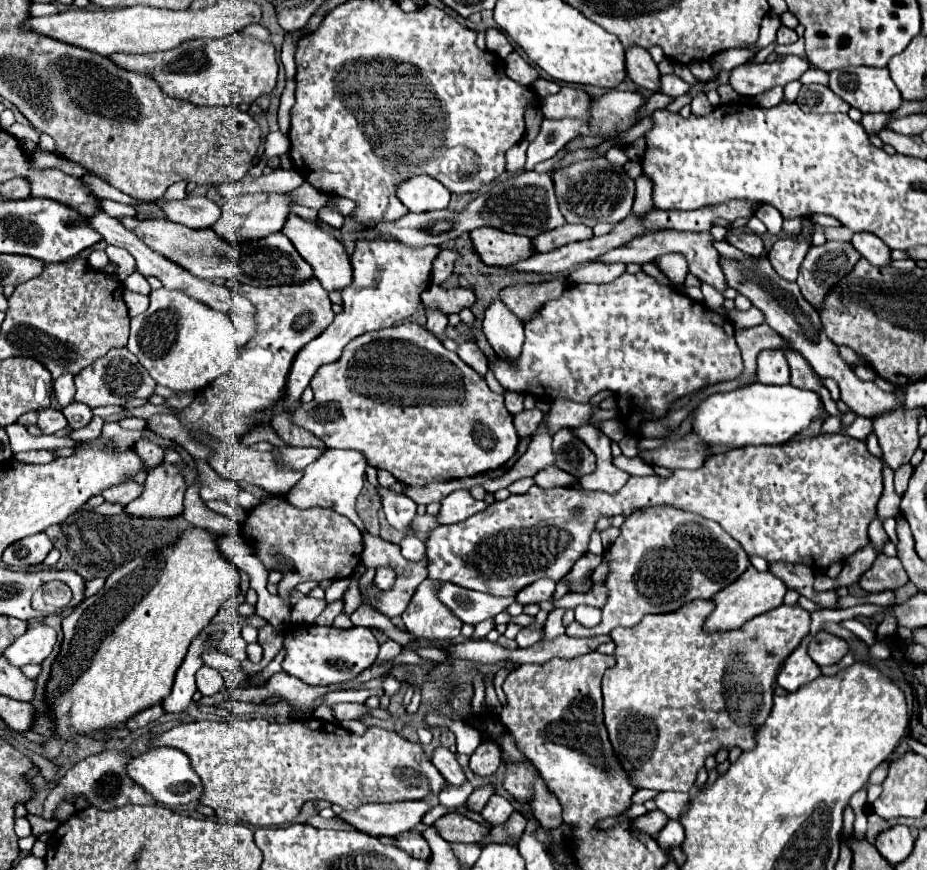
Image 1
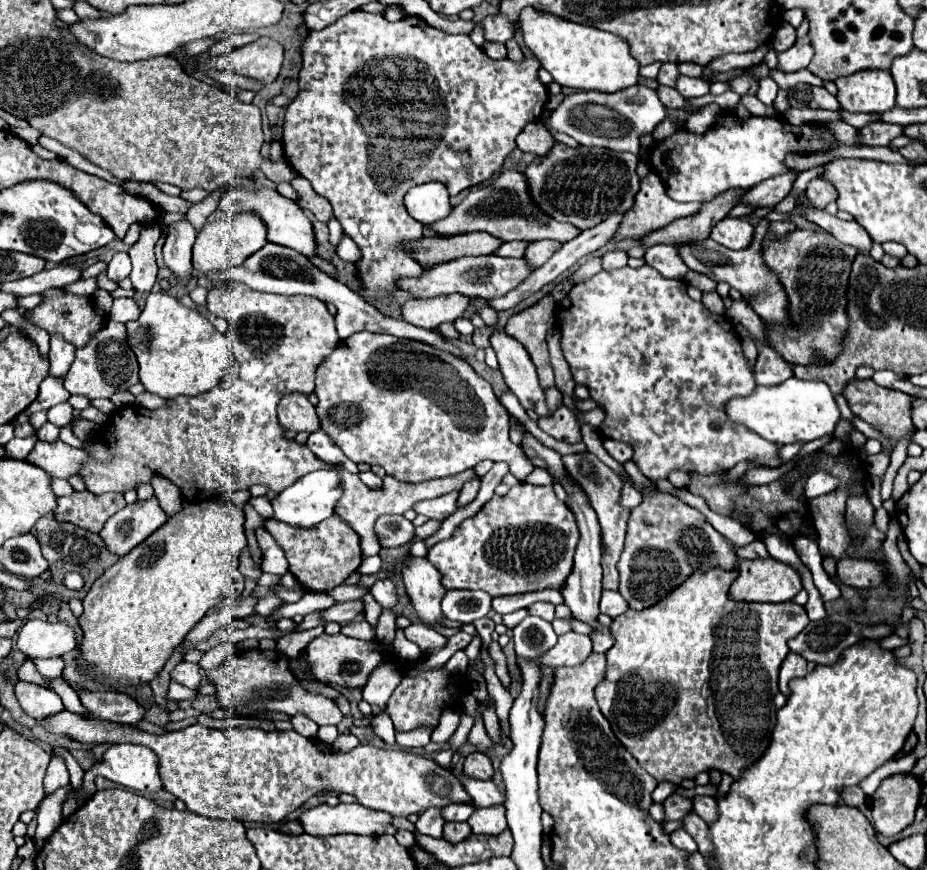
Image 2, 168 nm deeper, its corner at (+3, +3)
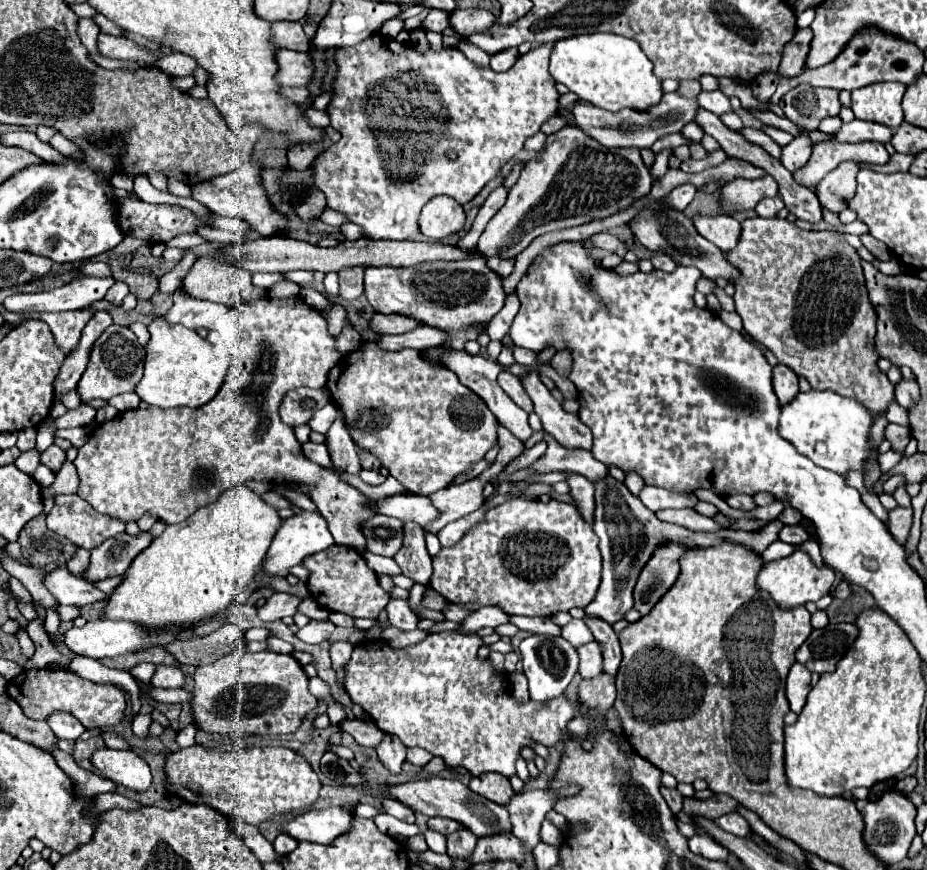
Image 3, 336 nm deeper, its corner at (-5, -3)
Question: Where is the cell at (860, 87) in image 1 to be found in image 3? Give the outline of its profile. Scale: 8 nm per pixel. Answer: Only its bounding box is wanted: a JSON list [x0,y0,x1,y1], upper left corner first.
[851,82,905,128]

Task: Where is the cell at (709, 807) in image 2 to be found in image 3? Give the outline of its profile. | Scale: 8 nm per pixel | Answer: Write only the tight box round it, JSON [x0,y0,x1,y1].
[715,812,749,836]

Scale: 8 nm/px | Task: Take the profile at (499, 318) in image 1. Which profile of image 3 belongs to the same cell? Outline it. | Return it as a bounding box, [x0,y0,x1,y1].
[519,372,593,450]

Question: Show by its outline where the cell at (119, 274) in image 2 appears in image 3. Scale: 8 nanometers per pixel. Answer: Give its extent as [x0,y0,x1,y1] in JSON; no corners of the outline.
[105,278,129,306]

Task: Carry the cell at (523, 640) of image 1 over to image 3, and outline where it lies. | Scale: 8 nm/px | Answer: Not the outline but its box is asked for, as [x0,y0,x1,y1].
[519,634,579,702]

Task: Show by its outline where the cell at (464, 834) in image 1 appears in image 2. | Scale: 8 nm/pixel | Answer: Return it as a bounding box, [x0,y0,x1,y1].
[443,822,471,844]

